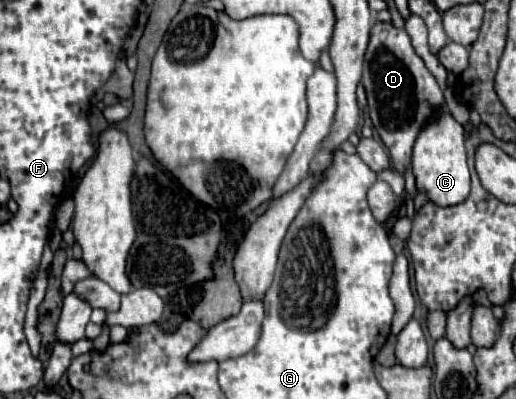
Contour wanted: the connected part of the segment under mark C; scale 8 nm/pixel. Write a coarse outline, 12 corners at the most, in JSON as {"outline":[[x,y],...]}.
{"outline":[[449,112],[413,146],[417,192],[437,206],[469,196],[463,126]]}

